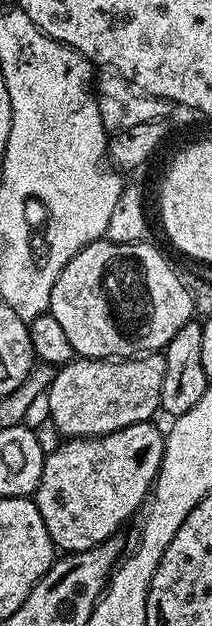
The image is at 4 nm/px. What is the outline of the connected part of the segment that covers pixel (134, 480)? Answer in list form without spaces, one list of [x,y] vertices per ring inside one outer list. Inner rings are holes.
[[[145,420],[132,426],[124,426],[106,436],[83,436],[80,440],[66,438],[61,441],[59,448],[46,452],[40,486],[32,499],[40,510],[40,518],[44,518],[44,526],[48,526],[48,534],[55,549],[69,554],[97,548],[105,540],[111,539],[117,533],[114,531],[142,503],[141,508],[147,503],[165,454],[166,438],[163,429],[158,429],[156,425],[157,423]]]

